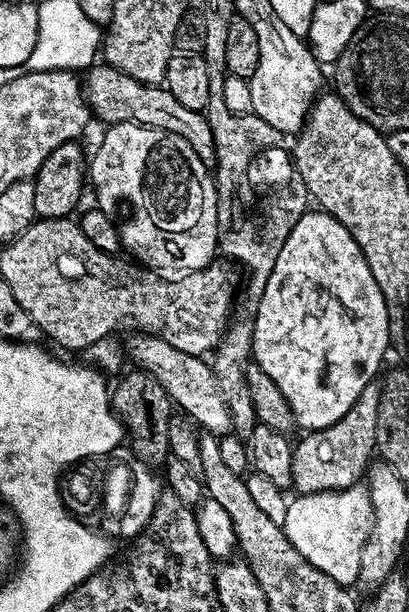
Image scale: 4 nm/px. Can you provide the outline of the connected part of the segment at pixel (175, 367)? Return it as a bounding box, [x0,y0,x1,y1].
[126,333,233,437]

